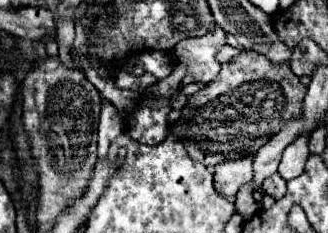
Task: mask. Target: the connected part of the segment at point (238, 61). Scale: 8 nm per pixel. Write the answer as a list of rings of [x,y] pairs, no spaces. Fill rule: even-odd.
[[[245,51],[243,55],[235,57],[231,63],[225,63],[221,67],[219,77],[213,83],[209,83],[207,87],[199,89],[189,99],[187,107],[181,111],[181,119],[177,123],[173,123],[171,133],[175,137],[183,137],[183,145],[191,159],[211,167],[221,161],[255,155],[257,149],[263,143],[267,143],[283,127],[285,121],[301,115],[303,99],[305,99],[305,87],[301,85],[299,77],[293,75],[293,71],[289,71],[287,63],[275,65],[261,53]]]

